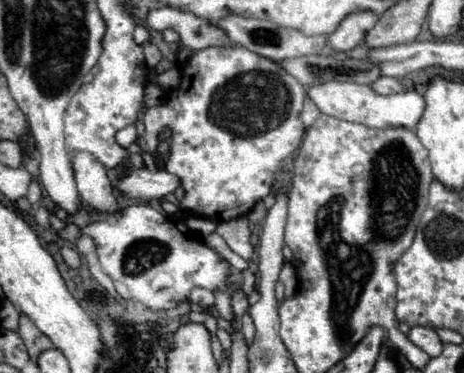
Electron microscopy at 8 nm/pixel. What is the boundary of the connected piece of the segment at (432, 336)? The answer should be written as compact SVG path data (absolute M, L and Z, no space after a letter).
M422 325L410 327L408 339L414 345L418 345L422 351L426 351L430 357L436 357L442 351L442 341L438 339L438 335L434 333L434 329L430 329L430 327L422 327Z

